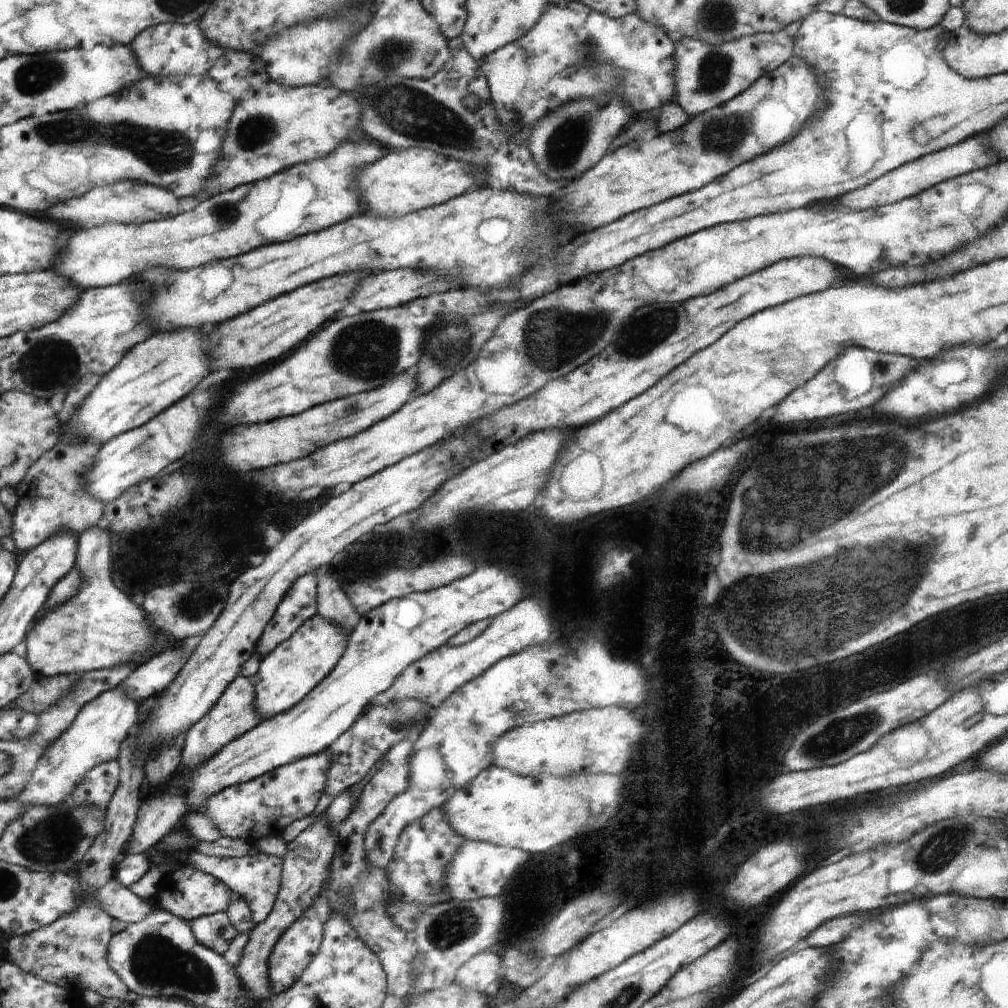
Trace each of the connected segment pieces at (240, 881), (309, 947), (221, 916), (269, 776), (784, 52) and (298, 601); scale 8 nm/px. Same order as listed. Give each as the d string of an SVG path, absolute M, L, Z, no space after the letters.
M194 851L184 856L184 860L186 860L185 864L190 865L193 869L204 871L206 874L216 877L220 882L226 884L236 896L242 897L249 903L252 918L256 925L266 921L273 912L282 884L283 857L258 852L258 854L240 858L218 858Z
M330 875L323 892L315 899L315 904L305 911L298 921L294 922L290 929L279 938L278 944L275 945L274 952L270 956L270 981L271 990L274 994L286 992L299 980L300 975L305 972L311 961L314 960L320 940L322 938L322 926L327 924L326 920L330 918L330 905L327 901L327 886L330 884Z
M226 911L195 918L189 925L200 944L221 955L227 952L240 933L230 924Z
M330 751L308 755L299 761L271 770L262 777L255 778L242 785L232 785L216 793L203 808L215 824L222 837L245 840L256 846L252 838L267 835L280 836L284 828L294 820L310 816L328 785L328 770L333 762Z
M784 30L751 34L717 45L688 37L676 42L676 46L676 100L689 117L696 117L732 100L762 75L776 70L794 55L794 39L786 35Z
M306 572L298 578L281 604L270 624L263 630L256 652L264 658L281 642L288 640L300 626L318 612L318 582L316 573Z

